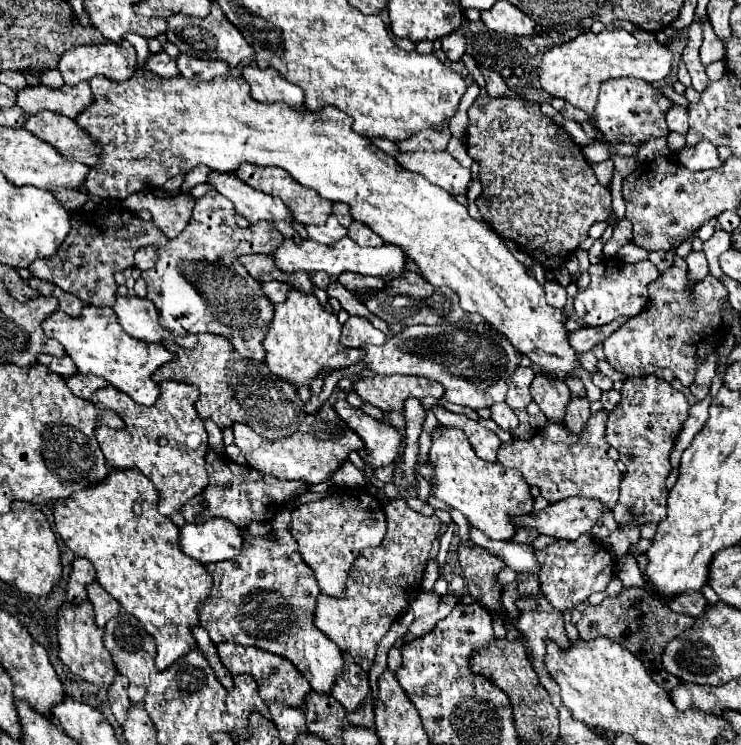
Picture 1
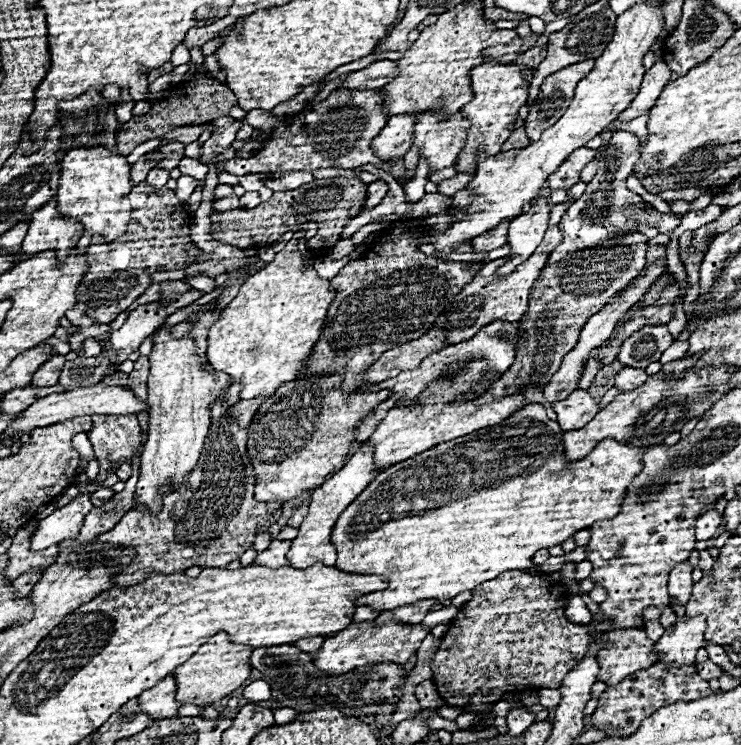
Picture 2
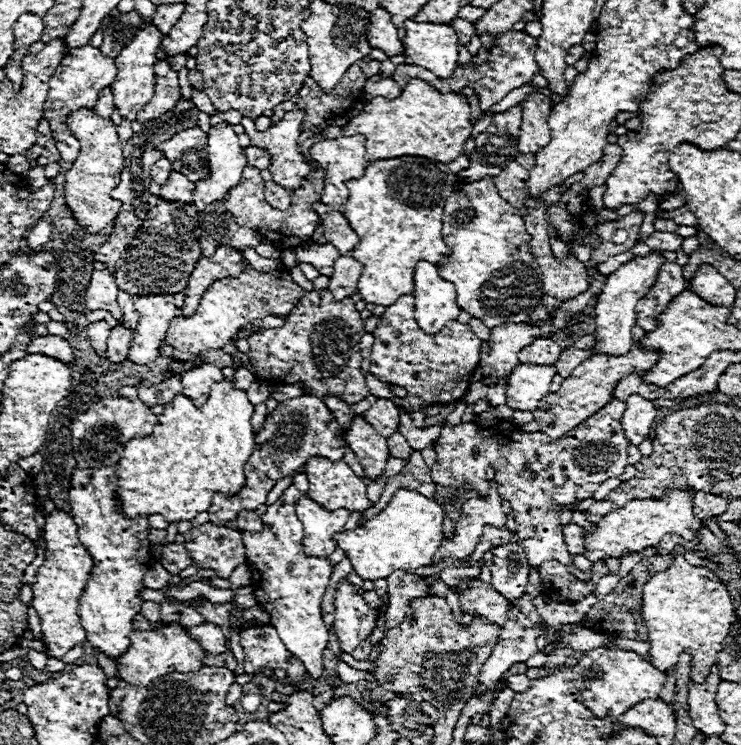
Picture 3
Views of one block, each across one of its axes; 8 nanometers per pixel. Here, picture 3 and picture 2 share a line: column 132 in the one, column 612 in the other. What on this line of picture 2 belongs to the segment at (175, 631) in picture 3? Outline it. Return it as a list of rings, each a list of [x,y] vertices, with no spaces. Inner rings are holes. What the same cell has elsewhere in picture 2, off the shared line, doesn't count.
[[[626,628],[622,632],[610,632],[606,646],[598,652],[598,680],[614,686],[636,670],[648,668],[658,662],[654,656],[654,642],[642,628]]]

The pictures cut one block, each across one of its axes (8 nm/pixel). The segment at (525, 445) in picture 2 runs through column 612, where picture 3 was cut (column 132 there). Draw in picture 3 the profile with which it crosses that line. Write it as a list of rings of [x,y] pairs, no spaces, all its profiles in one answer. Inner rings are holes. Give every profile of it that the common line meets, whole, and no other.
[[[234,376],[224,378],[214,384],[208,402],[202,406],[194,406],[188,396],[178,394],[166,404],[164,414],[160,414],[160,424],[146,438],[134,438],[124,446],[124,452],[116,464],[116,472],[120,476],[118,482],[118,498],[122,502],[122,512],[130,518],[138,514],[162,514],[168,522],[192,520],[200,512],[206,512],[212,496],[222,492],[226,496],[236,494],[244,486],[244,464],[254,452],[254,428],[252,428],[254,404],[248,400],[246,390],[234,388]]]

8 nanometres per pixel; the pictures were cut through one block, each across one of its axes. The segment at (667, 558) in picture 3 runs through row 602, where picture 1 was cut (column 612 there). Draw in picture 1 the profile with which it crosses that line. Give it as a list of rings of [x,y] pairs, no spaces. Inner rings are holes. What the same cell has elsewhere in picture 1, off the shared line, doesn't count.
[[[622,588],[620,596],[606,596],[598,606],[592,606],[592,604],[586,606],[576,628],[580,632],[580,638],[584,640],[604,636],[604,638],[610,638],[612,642],[618,642],[626,650],[634,652],[646,666],[652,680],[670,692],[674,686],[680,684],[680,680],[662,668],[660,664],[662,648],[674,636],[682,634],[684,630],[690,630],[692,624],[694,624],[694,618],[690,618],[690,614],[672,612],[664,602],[658,602],[658,598],[654,598],[646,588]]]

